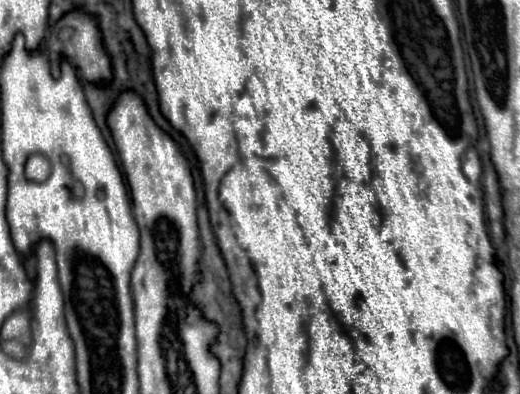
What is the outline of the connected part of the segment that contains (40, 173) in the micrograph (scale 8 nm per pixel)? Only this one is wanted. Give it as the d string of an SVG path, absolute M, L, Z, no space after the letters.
M29 155L25 161L25 177L27 179L41 179L45 181L49 177L49 161L43 155Z

